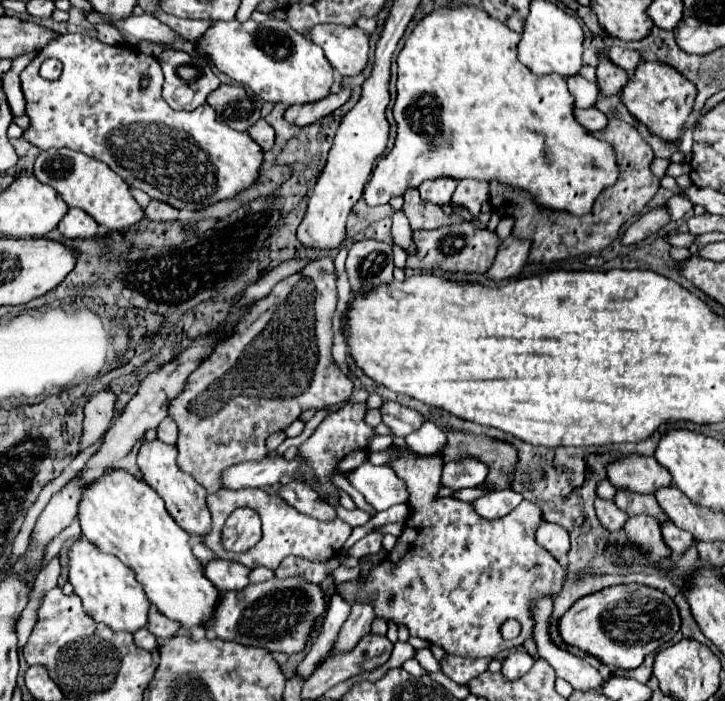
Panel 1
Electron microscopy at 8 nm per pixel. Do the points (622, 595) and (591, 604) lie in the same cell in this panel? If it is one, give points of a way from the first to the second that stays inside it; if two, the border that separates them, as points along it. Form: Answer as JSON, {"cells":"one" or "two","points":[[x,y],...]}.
{"cells":"one","points":[[607,601]]}

